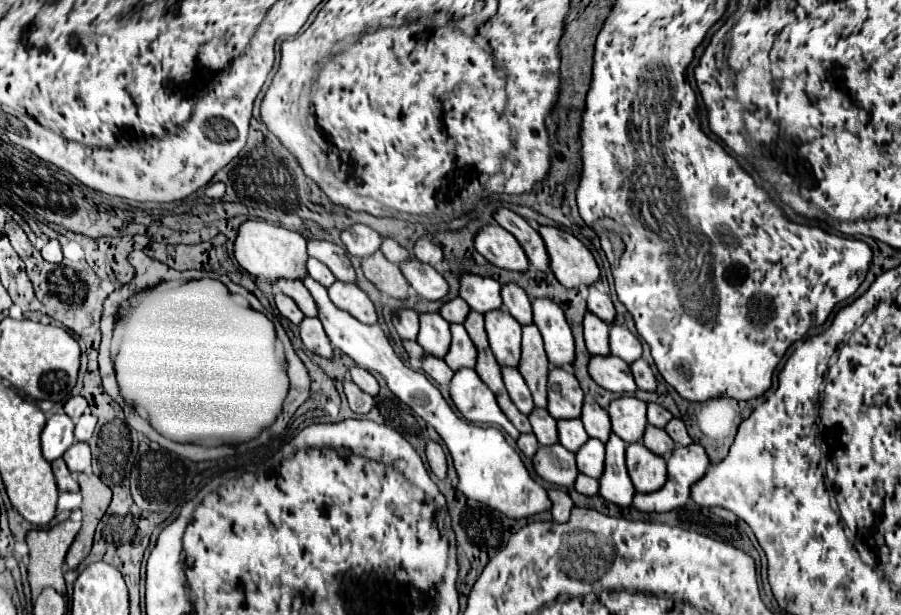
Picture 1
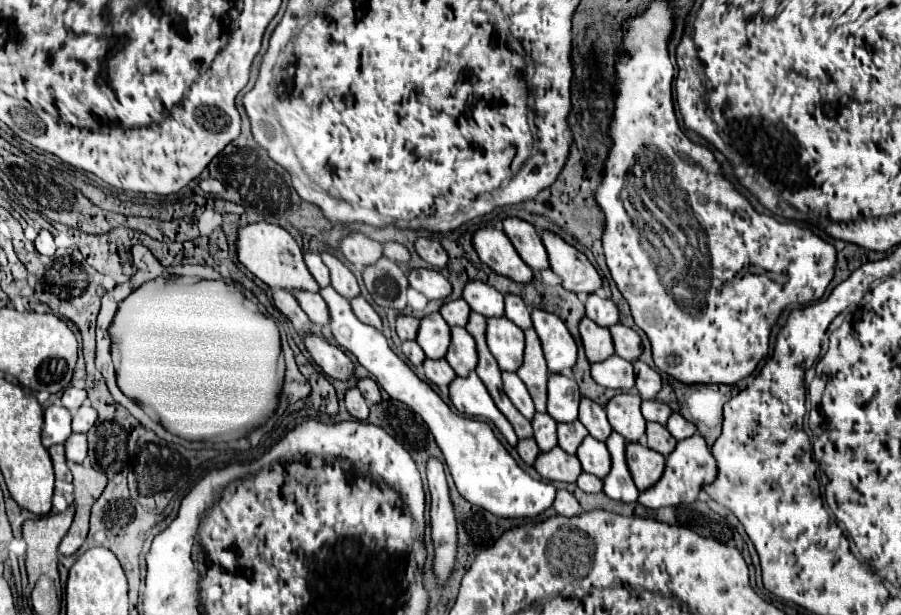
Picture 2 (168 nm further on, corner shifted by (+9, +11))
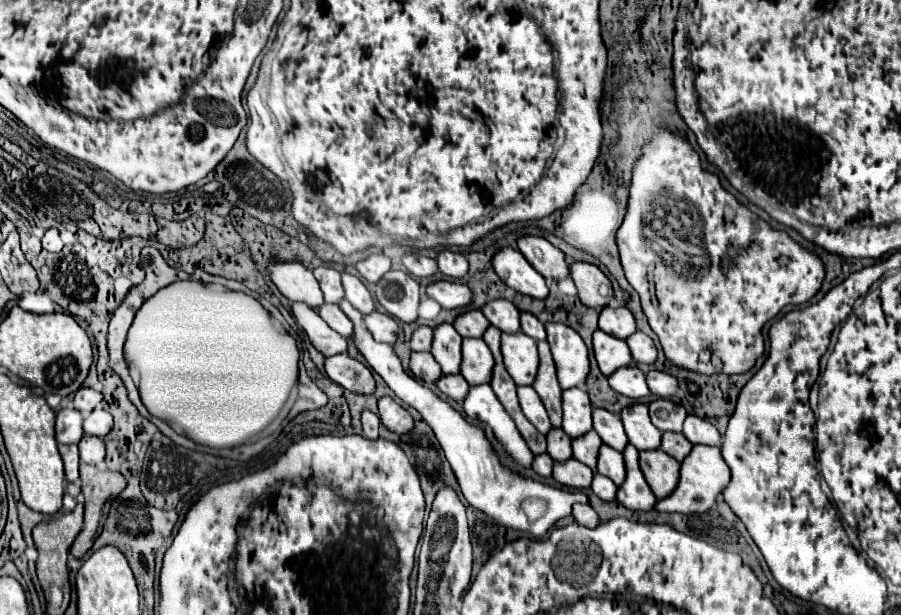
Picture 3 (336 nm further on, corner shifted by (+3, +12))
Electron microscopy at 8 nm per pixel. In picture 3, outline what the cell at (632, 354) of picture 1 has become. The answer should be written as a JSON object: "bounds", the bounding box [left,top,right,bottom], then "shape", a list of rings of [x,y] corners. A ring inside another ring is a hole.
{"bounds":[626,332,658,364],"shape":[[[634,332],[626,342],[630,346],[634,362],[644,362],[644,364],[654,364],[656,362],[658,350],[656,350],[656,344],[650,336],[646,336],[644,332]]]}

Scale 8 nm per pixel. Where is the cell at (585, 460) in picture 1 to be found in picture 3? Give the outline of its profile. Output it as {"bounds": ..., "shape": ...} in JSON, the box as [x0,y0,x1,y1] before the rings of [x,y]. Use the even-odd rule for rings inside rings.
{"bounds":[598,444,626,486],"shape":[[[606,444],[600,448],[600,456],[598,456],[598,472],[602,476],[608,476],[616,486],[620,482],[624,482],[626,476],[626,466],[624,466],[624,456],[622,452],[614,452],[612,448],[608,448]]]}

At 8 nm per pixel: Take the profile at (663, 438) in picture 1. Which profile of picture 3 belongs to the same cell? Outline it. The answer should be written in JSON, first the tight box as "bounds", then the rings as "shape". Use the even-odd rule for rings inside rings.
{"bounds":[660,432,692,462],"shape":[[[664,432],[662,434],[662,446],[660,446],[666,454],[670,454],[672,458],[676,458],[678,462],[682,462],[688,454],[690,454],[690,450],[692,450],[692,444],[686,440],[686,436],[684,434],[680,434],[680,432]]]}

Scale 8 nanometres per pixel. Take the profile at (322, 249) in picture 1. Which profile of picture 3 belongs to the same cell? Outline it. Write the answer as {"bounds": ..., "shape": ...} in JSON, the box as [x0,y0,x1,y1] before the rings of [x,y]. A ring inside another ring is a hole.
{"bounds":[342,274,374,316],"shape":[[[342,274],[342,284],[346,290],[346,300],[362,314],[366,316],[368,312],[374,312],[374,300],[368,292],[368,288],[352,274]]]}

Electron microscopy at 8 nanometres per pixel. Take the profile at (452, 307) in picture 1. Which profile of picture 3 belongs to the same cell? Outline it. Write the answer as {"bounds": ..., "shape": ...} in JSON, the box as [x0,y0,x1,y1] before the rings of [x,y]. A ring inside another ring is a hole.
{"bounds":[454,310,490,338],"shape":[[[468,310],[460,314],[454,322],[454,328],[462,338],[482,338],[488,326],[490,324],[480,310]]]}

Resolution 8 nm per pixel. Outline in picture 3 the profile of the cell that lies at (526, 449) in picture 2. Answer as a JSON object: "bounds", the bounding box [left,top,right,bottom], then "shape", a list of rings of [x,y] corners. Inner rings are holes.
{"bounds":[532,454,554,478],"shape":[[[542,454],[542,456],[536,456],[536,458],[534,458],[532,468],[534,468],[536,474],[548,478],[548,476],[552,476],[552,464],[554,464],[554,460],[552,460],[548,454]]]}

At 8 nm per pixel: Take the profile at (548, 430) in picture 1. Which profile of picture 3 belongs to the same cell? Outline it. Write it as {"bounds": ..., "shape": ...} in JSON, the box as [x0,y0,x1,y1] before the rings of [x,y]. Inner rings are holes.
{"bounds":[546,428,572,462],"shape":[[[552,428],[546,440],[548,440],[548,454],[552,456],[552,460],[566,462],[568,458],[572,458],[572,440],[562,428]]]}

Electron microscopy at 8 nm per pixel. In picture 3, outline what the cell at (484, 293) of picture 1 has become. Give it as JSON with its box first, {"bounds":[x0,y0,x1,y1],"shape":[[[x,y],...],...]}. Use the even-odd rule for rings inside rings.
{"bounds":[482,300,520,334],"shape":[[[494,300],[488,302],[482,308],[482,314],[490,320],[492,326],[496,326],[500,332],[506,334],[516,334],[520,332],[520,312],[516,310],[516,306],[508,300]]]}

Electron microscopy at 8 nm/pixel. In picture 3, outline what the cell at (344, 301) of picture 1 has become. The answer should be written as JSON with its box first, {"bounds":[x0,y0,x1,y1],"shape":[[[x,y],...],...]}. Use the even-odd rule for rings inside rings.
{"bounds":[364,312,398,346],"shape":[[[372,312],[364,318],[366,328],[370,330],[370,334],[374,336],[376,342],[386,342],[390,346],[394,346],[394,342],[398,340],[398,322],[382,312]]]}

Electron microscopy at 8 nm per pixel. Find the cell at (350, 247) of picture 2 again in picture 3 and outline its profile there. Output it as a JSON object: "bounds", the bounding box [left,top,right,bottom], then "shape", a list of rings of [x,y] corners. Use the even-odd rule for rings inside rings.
{"bounds":[356,254,390,284],"shape":[[[374,254],[374,256],[366,258],[364,262],[358,262],[356,264],[356,270],[370,284],[376,284],[390,270],[390,260],[386,256],[382,256],[382,254]]]}

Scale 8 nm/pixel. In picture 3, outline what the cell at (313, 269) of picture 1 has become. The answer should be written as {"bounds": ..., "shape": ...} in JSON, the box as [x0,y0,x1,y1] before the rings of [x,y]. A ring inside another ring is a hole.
{"bounds":[314,266,344,304],"shape":[[[320,266],[314,270],[314,276],[320,284],[320,290],[324,292],[324,300],[328,304],[340,304],[340,300],[344,298],[344,288],[342,288],[342,280],[340,280],[340,272],[336,268],[328,268],[328,266]]]}

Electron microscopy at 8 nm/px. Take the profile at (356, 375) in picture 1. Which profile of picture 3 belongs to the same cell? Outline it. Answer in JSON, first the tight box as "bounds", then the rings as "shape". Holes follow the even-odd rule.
{"bounds":[378,396,414,434],"shape":[[[384,396],[380,398],[378,402],[378,416],[380,416],[380,422],[390,430],[390,432],[396,432],[396,434],[404,434],[404,432],[410,432],[414,428],[414,420],[410,416],[408,410],[404,410],[400,404],[396,404],[392,398]]]}

